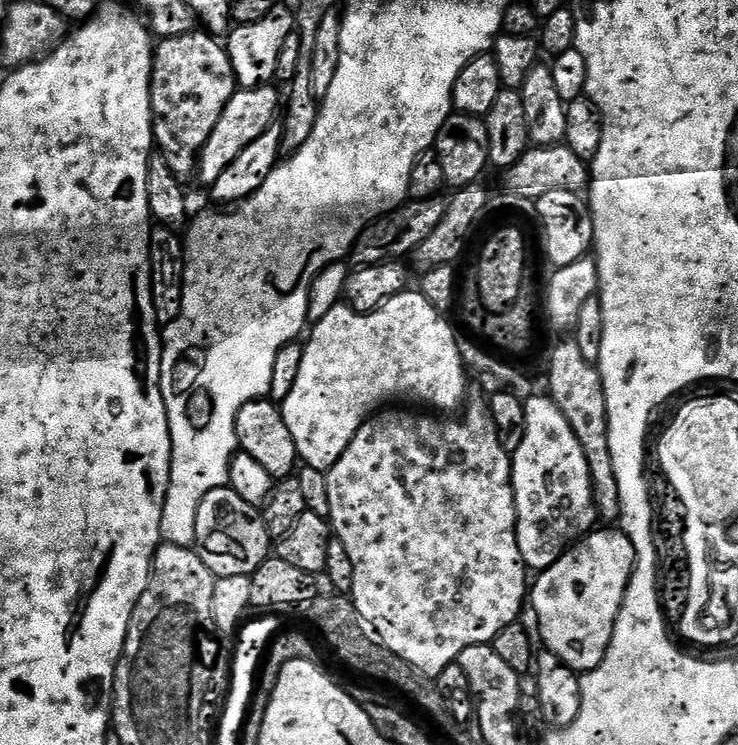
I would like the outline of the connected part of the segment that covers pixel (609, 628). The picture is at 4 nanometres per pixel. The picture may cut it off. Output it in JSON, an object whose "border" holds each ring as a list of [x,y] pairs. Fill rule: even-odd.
{"border":[[[608,526],[605,528],[608,528],[605,530],[605,532],[600,532],[601,530],[593,530],[589,532],[587,536],[583,537],[583,539],[581,539],[579,542],[571,545],[567,552],[563,552],[563,554],[556,559],[556,561],[554,561],[550,567],[543,569],[543,571],[537,575],[540,576],[537,578],[537,580],[535,577],[534,583],[530,588],[530,608],[533,608],[533,610],[536,611],[536,624],[538,627],[540,627],[541,638],[544,639],[543,647],[547,649],[547,651],[558,654],[558,658],[562,658],[562,662],[566,666],[570,666],[574,671],[577,672],[577,674],[593,672],[593,670],[602,662],[602,658],[606,654],[606,650],[612,641],[616,619],[620,613],[620,607],[624,601],[624,595],[628,589],[628,583],[632,577],[632,567],[636,564],[634,546],[630,542],[630,538],[626,538],[626,534],[622,530],[617,530],[615,527]]]}

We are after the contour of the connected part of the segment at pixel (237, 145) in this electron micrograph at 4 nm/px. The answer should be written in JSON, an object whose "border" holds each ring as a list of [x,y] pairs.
{"border":[[[272,86],[240,88],[230,98],[230,102],[226,102],[226,110],[222,110],[218,126],[214,126],[198,157],[198,177],[204,186],[213,184],[218,174],[222,174],[222,170],[226,170],[226,166],[230,166],[230,162],[234,162],[234,158],[238,158],[238,154],[242,154],[242,150],[246,150],[246,146],[250,146],[250,142],[254,142],[254,138],[261,136],[277,119],[276,111],[281,111],[282,96],[280,98],[274,89]]]}

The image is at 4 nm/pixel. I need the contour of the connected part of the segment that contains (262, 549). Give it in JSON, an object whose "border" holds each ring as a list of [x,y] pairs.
{"border":[[[215,488],[210,490],[210,494],[206,494],[206,498],[202,498],[202,506],[198,506],[195,547],[199,551],[202,562],[206,562],[213,576],[217,578],[251,576],[258,570],[258,566],[262,566],[264,560],[269,559],[270,537],[264,525],[264,517],[257,508],[250,506],[250,502],[242,502],[242,498],[238,498],[233,488]]]}

